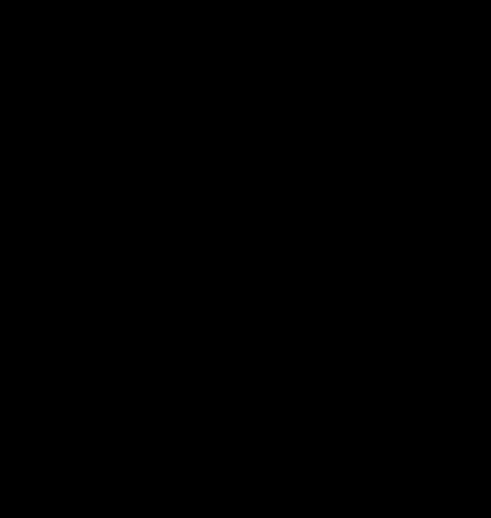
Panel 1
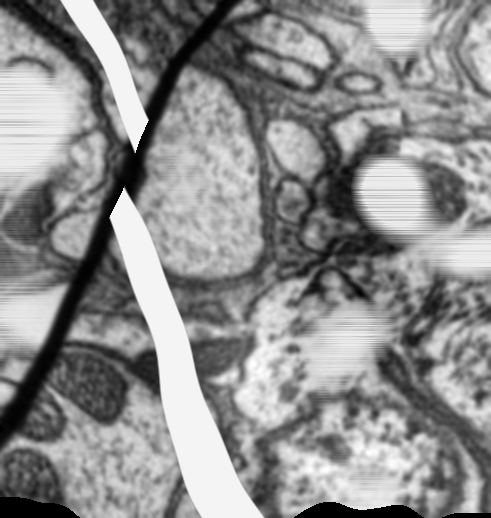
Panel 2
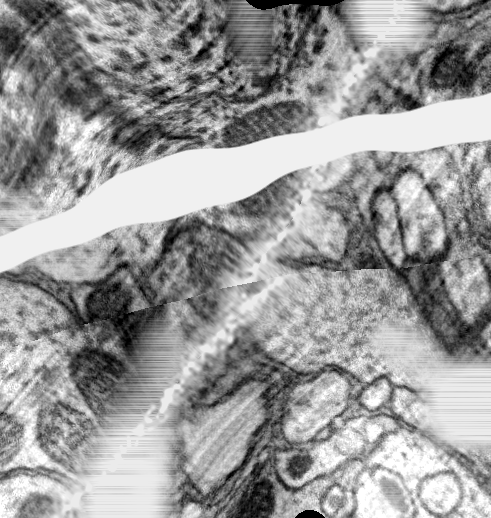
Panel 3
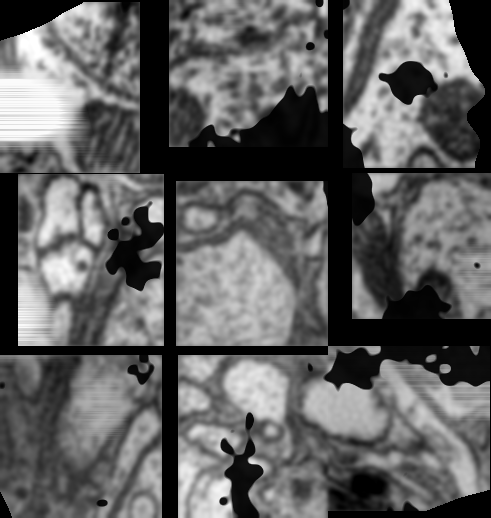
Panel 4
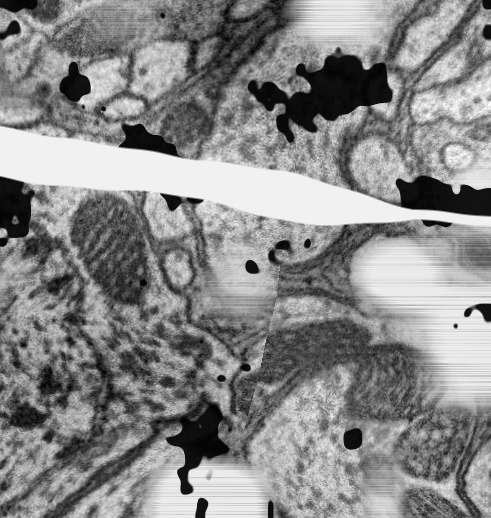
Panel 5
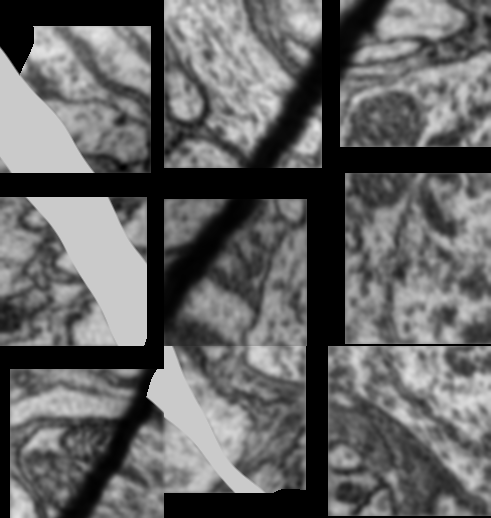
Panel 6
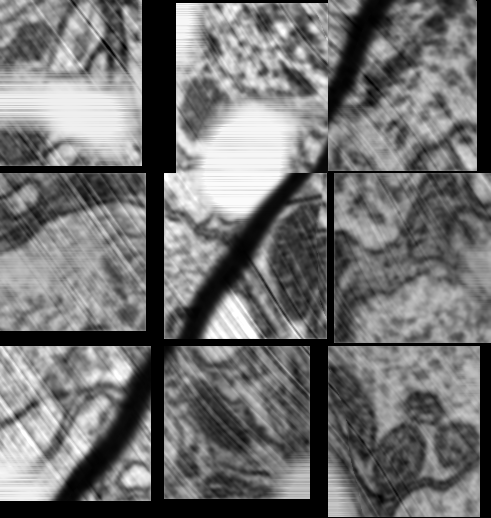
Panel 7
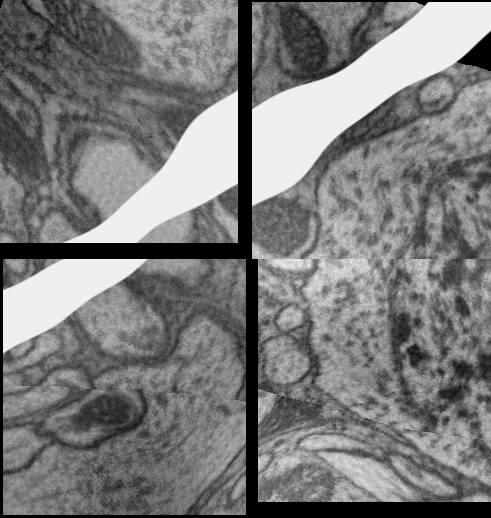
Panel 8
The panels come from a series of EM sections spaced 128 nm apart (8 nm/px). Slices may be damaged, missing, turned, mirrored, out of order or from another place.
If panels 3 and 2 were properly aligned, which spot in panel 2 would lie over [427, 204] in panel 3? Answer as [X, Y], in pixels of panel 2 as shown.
[332, 40]

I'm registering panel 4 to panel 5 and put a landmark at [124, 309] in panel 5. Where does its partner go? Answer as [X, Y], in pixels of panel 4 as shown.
[203, 114]

